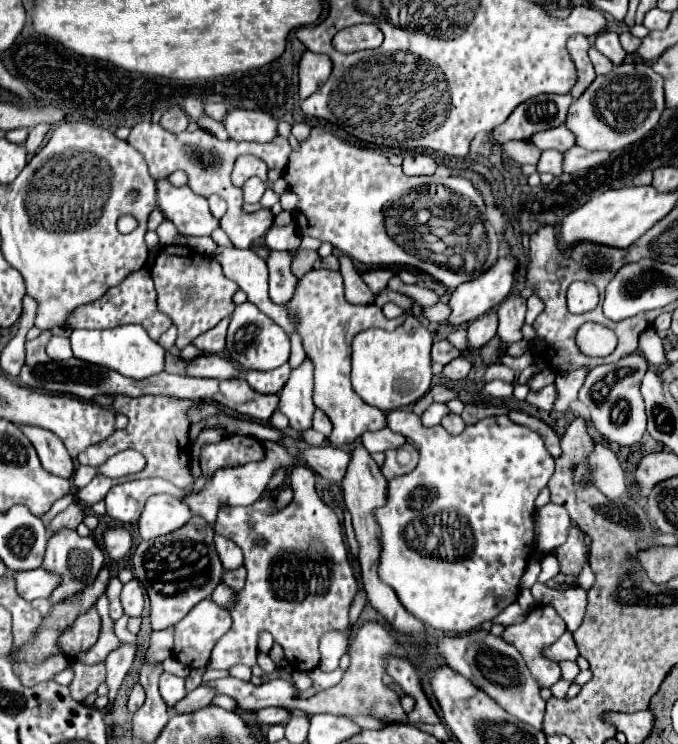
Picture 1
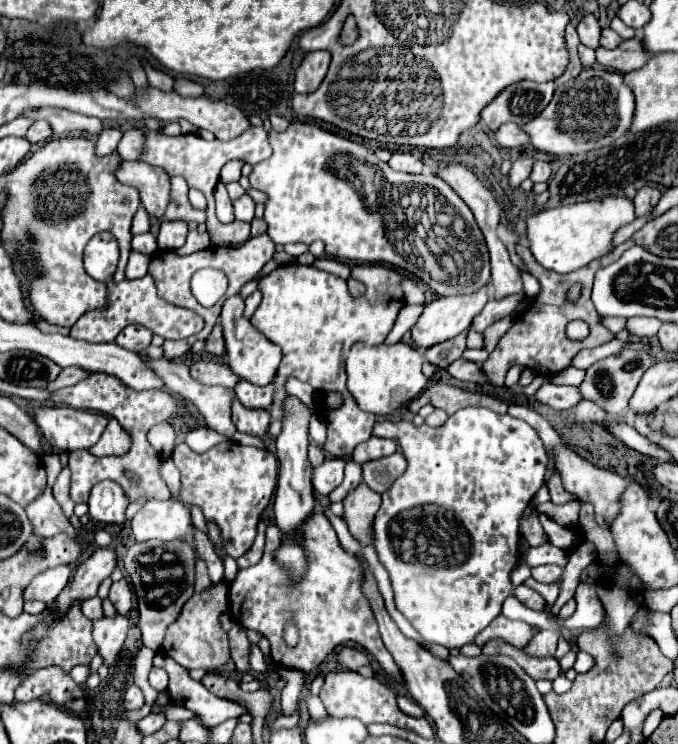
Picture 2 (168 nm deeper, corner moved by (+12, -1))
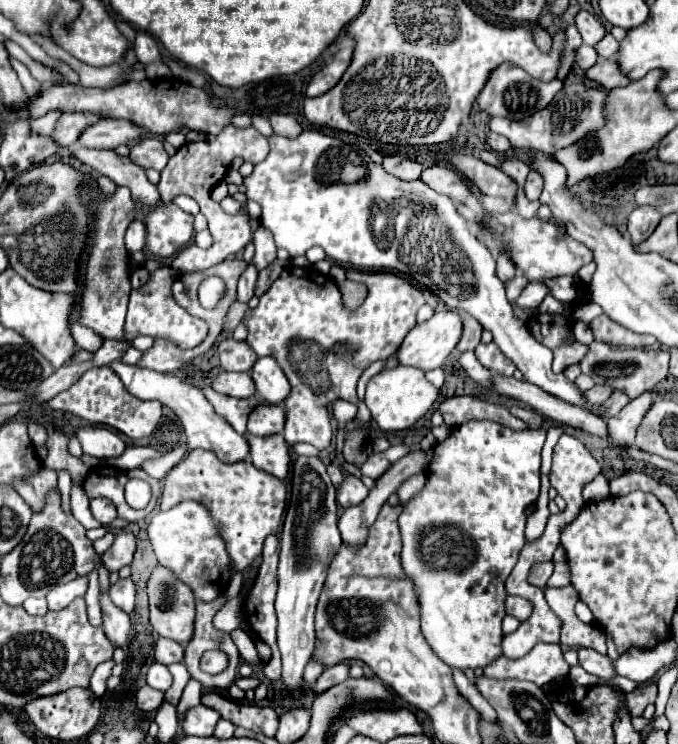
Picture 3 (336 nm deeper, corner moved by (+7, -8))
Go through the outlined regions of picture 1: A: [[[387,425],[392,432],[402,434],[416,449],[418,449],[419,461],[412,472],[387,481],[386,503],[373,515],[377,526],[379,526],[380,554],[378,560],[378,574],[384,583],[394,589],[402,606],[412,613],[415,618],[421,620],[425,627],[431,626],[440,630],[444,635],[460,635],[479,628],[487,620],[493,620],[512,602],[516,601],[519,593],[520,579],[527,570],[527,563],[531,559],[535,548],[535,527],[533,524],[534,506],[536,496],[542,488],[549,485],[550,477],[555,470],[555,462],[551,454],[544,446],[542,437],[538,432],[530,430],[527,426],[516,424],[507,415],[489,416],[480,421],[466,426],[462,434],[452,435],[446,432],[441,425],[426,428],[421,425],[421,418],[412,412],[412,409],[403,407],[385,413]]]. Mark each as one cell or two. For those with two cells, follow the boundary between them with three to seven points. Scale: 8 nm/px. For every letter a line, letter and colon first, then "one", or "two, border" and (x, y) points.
A: one

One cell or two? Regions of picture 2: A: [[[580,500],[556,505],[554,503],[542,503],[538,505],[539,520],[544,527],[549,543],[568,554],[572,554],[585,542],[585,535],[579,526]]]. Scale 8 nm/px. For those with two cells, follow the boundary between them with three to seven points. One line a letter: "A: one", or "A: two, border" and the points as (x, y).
A: two, border (541, 514), (547, 514), (566, 526), (578, 526)

